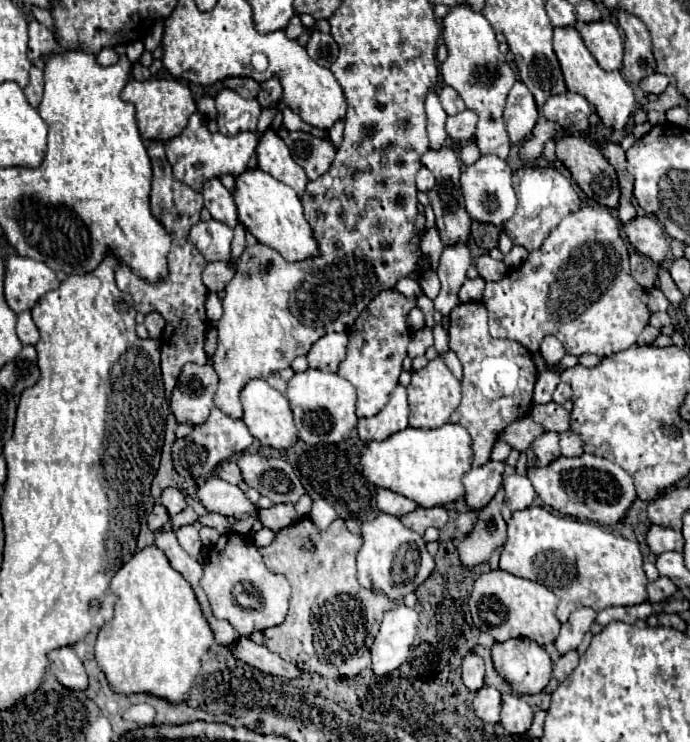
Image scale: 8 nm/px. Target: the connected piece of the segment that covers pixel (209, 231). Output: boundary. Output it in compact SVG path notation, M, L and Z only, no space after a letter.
M201 220L191 228L189 234L191 242L197 246L197 250L205 256L207 262L213 260L225 260L231 258L231 240L233 240L233 228L219 222L219 220Z

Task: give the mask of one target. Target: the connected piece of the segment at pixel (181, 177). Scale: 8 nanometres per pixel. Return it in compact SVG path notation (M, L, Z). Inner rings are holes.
M195 112L191 118L189 118L189 124L187 128L171 138L167 144L165 144L165 154L167 154L167 160L173 168L173 176L175 180L191 186L193 190L201 190L203 182L209 180L209 178L215 178L215 176L221 176L221 174L241 174L245 168L247 168L247 162L249 158L253 156L255 148L257 148L257 136L253 132L239 132L237 136L223 136L223 134L211 134L201 118L199 112Z

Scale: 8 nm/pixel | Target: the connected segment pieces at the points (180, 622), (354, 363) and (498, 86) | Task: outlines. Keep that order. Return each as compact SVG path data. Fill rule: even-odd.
M145 546L115 572L111 590L119 596L115 616L101 626L95 642L97 664L111 688L119 694L149 692L169 702L185 700L199 674L201 656L215 644L191 584L171 568L161 548Z
M397 290L381 292L349 328L347 356L339 364L339 376L349 380L357 390L357 416L375 416L389 400L393 388L399 382L401 362L407 356L407 344L411 330L407 326L407 314L417 306L417 298L409 298Z
M469 4L453 6L443 18L443 42L449 56L441 64L441 76L447 86L459 92L465 106L477 112L479 122L475 132L475 144L481 150L481 156L495 154L505 160L511 144L503 126L503 108L509 90L517 82L517 76L507 58L499 52L499 44L495 40L491 24L481 12L475 12Z

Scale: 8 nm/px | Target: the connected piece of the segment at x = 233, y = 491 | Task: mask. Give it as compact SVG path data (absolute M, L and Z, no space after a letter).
M215 476L199 484L197 498L209 512L219 512L239 520L253 514L253 504L245 498L245 494L237 486Z

